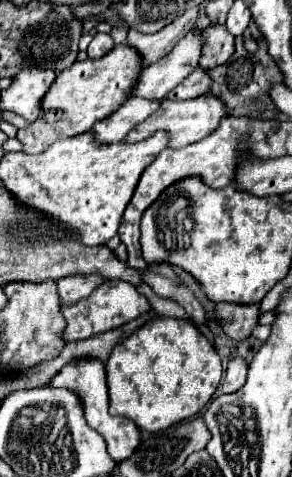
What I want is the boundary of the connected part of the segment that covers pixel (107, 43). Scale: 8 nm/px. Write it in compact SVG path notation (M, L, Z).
M96 33L96 37L92 39L92 43L90 43L90 47L88 47L88 57L92 57L92 59L102 57L102 55L106 55L112 47L114 47L114 41L112 41L110 35Z

